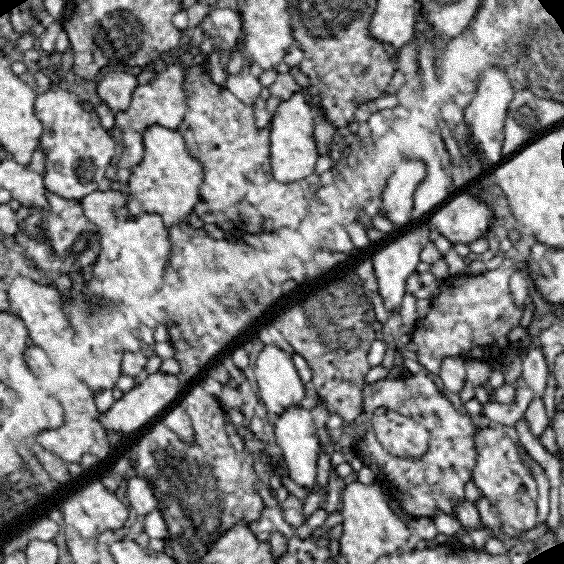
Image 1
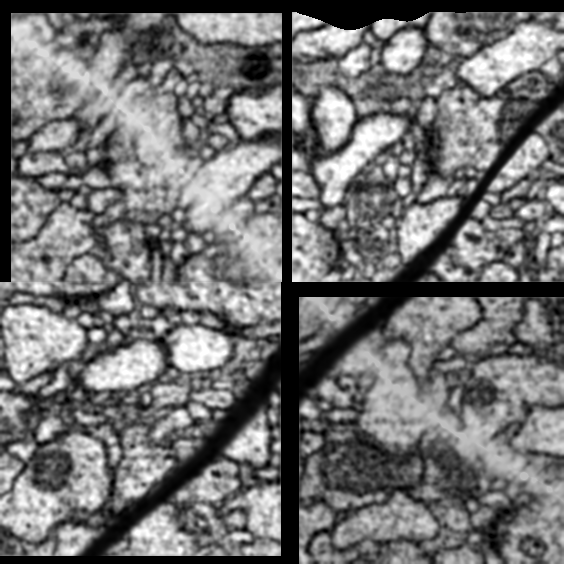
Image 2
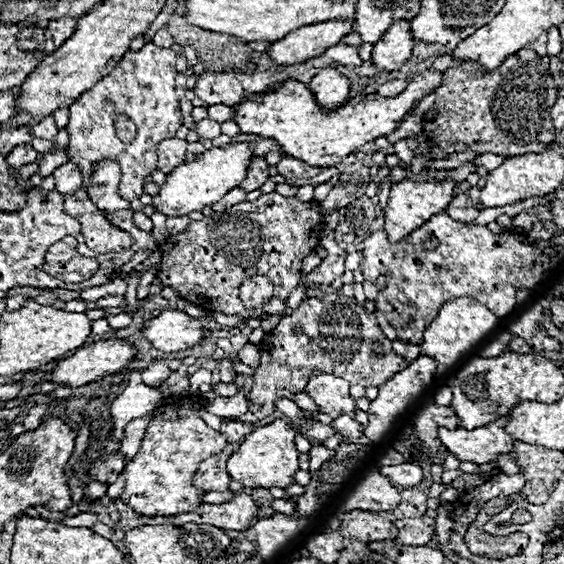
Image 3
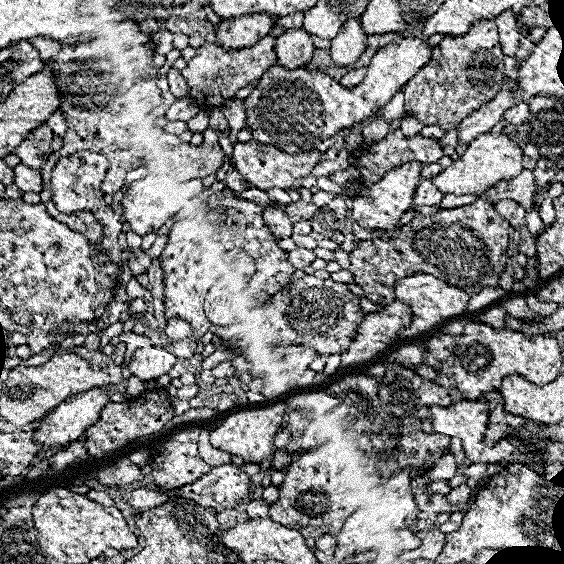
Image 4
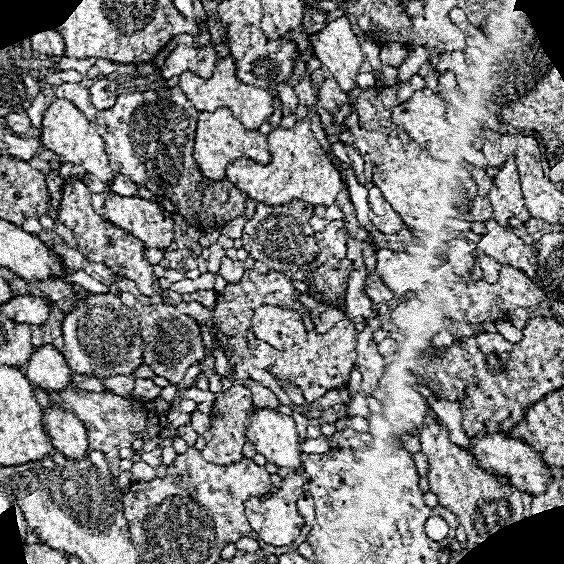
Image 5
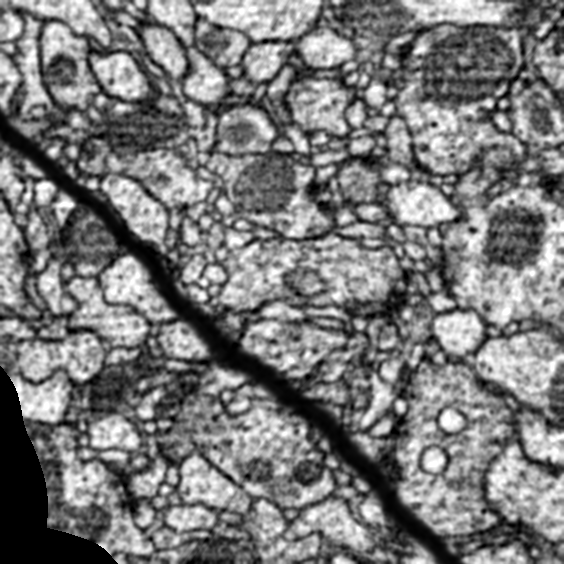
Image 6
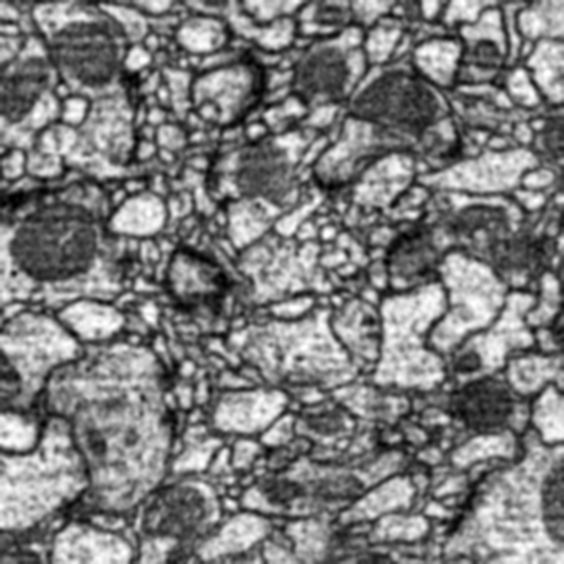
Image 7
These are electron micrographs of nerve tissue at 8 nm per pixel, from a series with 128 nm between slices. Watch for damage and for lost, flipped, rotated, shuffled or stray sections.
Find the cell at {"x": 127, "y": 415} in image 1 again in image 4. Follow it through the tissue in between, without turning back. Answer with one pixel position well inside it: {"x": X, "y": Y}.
{"x": 250, "y": 433}

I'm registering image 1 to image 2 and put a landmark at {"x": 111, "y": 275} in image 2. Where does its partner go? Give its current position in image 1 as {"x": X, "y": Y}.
{"x": 401, "y": 425}

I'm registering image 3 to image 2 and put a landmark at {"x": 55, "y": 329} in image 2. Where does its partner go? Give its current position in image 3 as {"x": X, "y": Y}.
{"x": 56, "y": 321}

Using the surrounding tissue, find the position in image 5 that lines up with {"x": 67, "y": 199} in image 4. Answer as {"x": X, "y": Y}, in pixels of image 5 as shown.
{"x": 292, "y": 517}

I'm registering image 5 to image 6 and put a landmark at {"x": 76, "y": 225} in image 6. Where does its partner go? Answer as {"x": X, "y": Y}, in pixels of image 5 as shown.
{"x": 141, "y": 115}

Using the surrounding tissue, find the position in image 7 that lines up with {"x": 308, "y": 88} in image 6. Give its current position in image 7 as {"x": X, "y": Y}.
{"x": 231, "y": 72}

